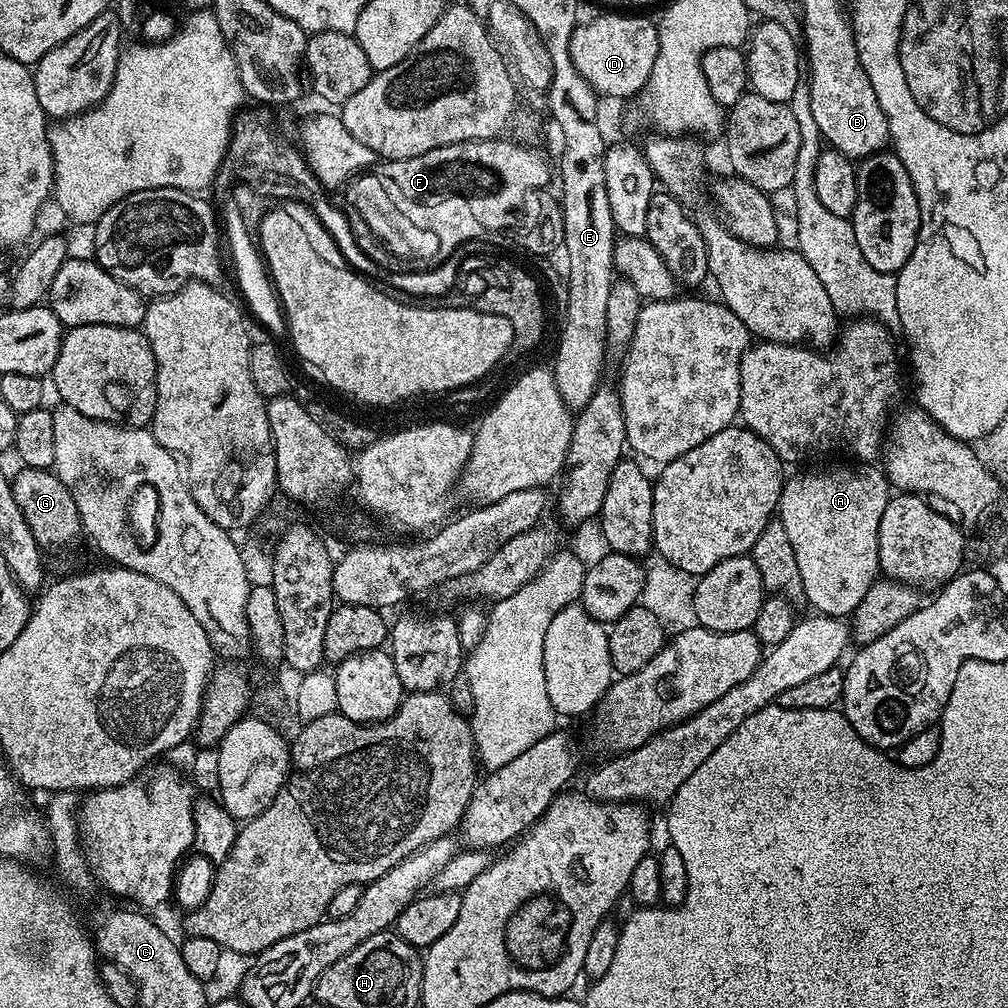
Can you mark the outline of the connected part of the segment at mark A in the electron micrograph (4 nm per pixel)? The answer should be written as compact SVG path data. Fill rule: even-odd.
M860 462L851 468L848 464L840 464L837 468L820 468L817 472L800 472L797 476L789 475L784 481L784 488L780 491L780 502L778 505L778 519L786 528L790 543L794 546L794 555L798 562L798 572L801 574L801 584L804 587L804 600L812 603L817 613L825 616L839 616L841 618L851 617L852 612L866 598L866 594L872 589L872 585L878 579L880 572L880 559L878 558L878 526L882 522L882 510L886 510L890 499L890 485L888 477L884 475L879 467L868 462Z

